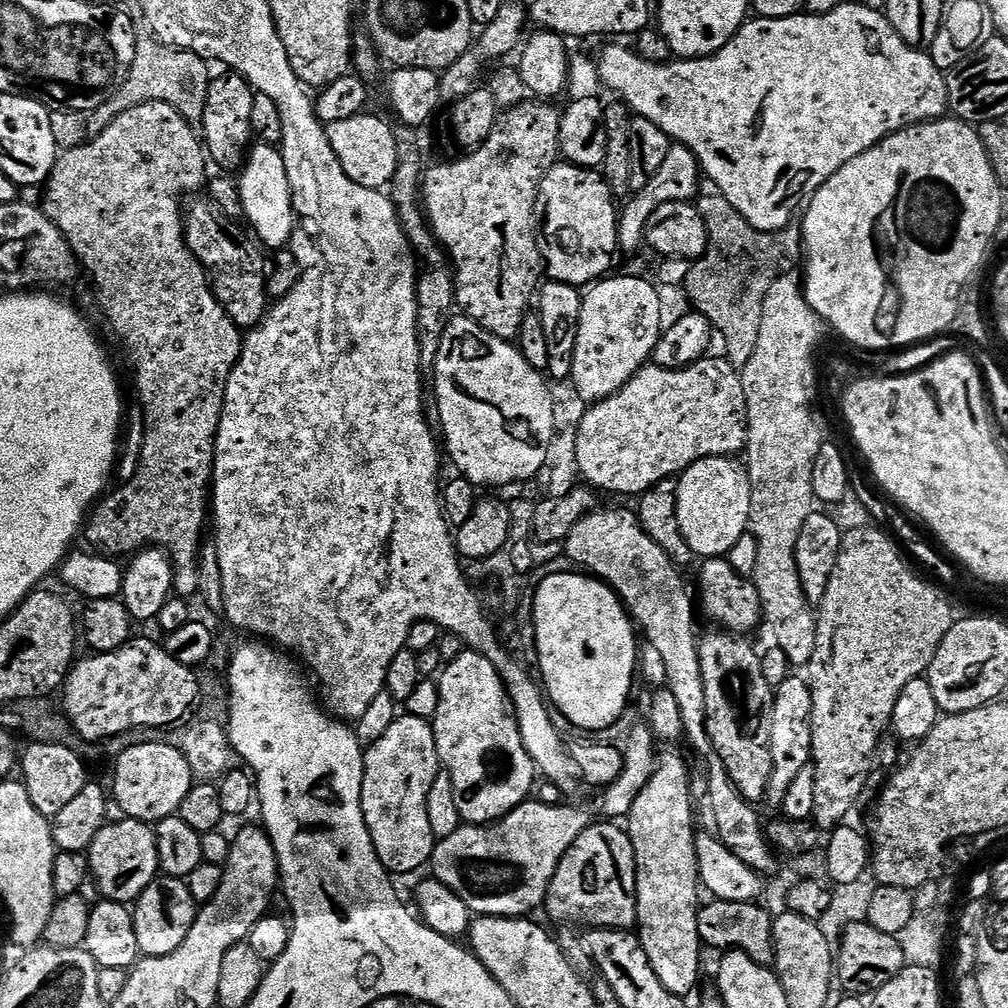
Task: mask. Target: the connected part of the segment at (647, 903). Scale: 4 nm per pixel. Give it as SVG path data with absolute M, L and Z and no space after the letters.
M661 751L658 756L656 773L650 778L650 782L646 782L642 794L638 794L638 798L634 798L634 806L629 810L626 817L626 831L636 851L636 922L638 925L638 935L642 946L646 950L646 958L650 958L650 966L654 966L654 974L658 974L658 982L662 982L662 986L666 986L666 990L670 990L670 994L685 998L691 997L691 992L695 990L696 983L700 980L700 948L702 949L702 941L698 934L698 914L702 904L702 899L700 900L702 892L698 887L701 881L696 864L695 850L698 832L696 828L692 829L692 807L694 807L694 801L691 796L689 781L690 773L688 774L688 768L684 765L683 758L676 752Z

